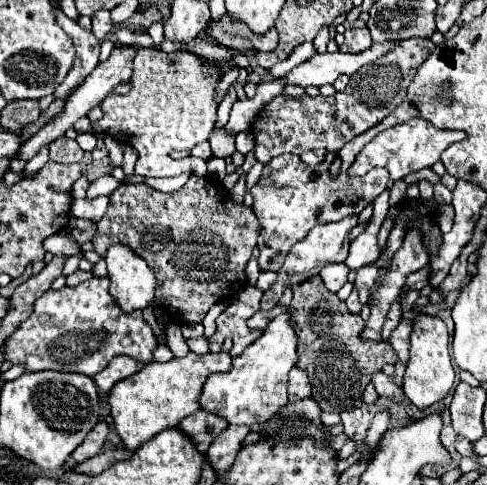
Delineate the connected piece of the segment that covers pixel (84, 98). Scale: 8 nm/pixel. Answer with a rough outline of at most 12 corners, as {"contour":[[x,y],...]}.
{"contour":[[114,47],[64,111],[20,147],[32,159],[132,77],[136,47]]}

